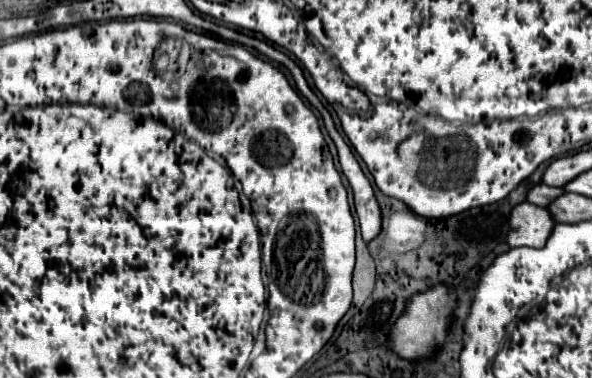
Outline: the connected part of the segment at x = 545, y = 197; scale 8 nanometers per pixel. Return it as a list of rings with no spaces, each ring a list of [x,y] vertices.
[[[541,183],[529,191],[527,201],[533,205],[539,205],[539,207],[549,207],[563,193],[565,193],[565,189],[561,189],[561,187],[549,187],[549,185]]]

